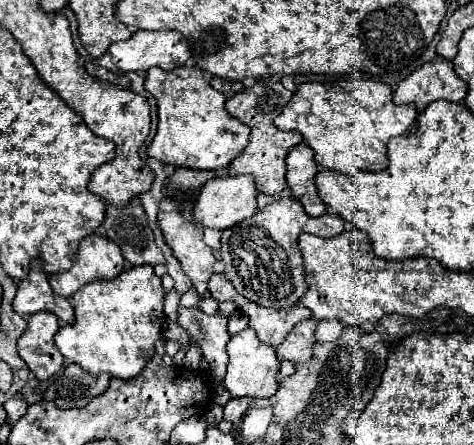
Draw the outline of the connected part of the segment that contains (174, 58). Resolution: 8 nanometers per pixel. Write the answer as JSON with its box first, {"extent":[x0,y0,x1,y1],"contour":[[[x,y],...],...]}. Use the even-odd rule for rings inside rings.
{"extent":[109,31,191,71],"contour":[[[137,31],[131,39],[113,43],[109,47],[109,53],[113,57],[113,63],[119,71],[147,71],[151,67],[161,67],[165,71],[171,71],[175,67],[185,65],[185,61],[191,57],[189,43],[179,31]]]}

